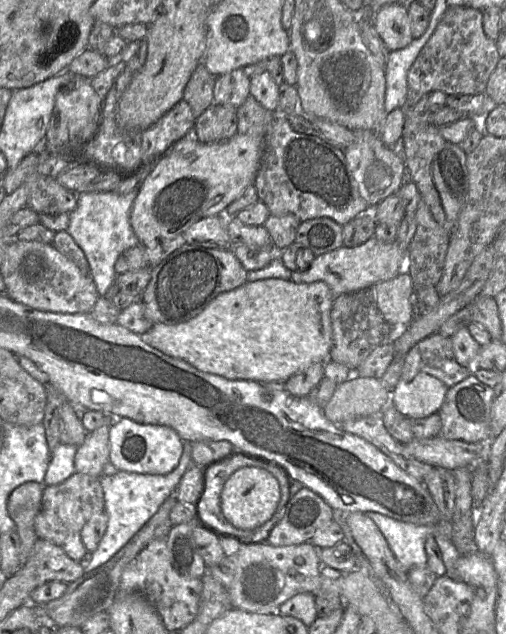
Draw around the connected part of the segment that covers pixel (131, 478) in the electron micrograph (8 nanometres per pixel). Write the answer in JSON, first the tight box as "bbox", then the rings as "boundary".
{"bbox":[84,442,193,571],"boundary":[[[184,442],[183,452],[177,467],[163,475],[117,472],[114,475],[102,475],[99,478],[104,492],[104,511],[108,515],[106,531],[84,571],[91,571],[106,563],[120,551],[145,523],[156,514],[163,502],[175,491],[187,467],[193,463],[192,446]]]}

